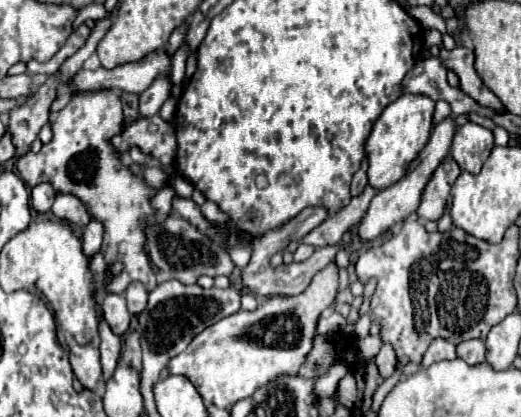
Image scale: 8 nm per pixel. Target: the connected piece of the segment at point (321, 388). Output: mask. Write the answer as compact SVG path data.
M336 362L324 376L320 376L316 380L316 386L314 386L314 392L318 398L330 398L336 390L336 384L348 374L348 366L344 362Z

